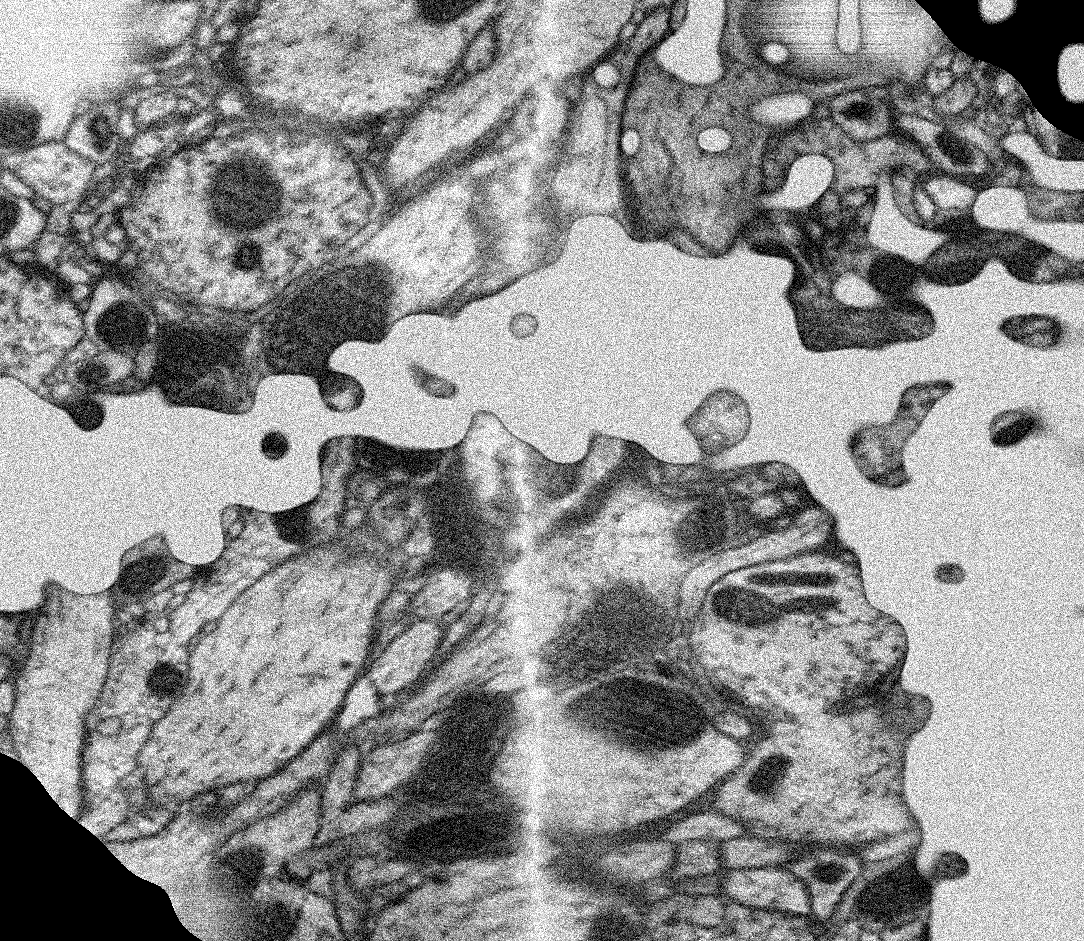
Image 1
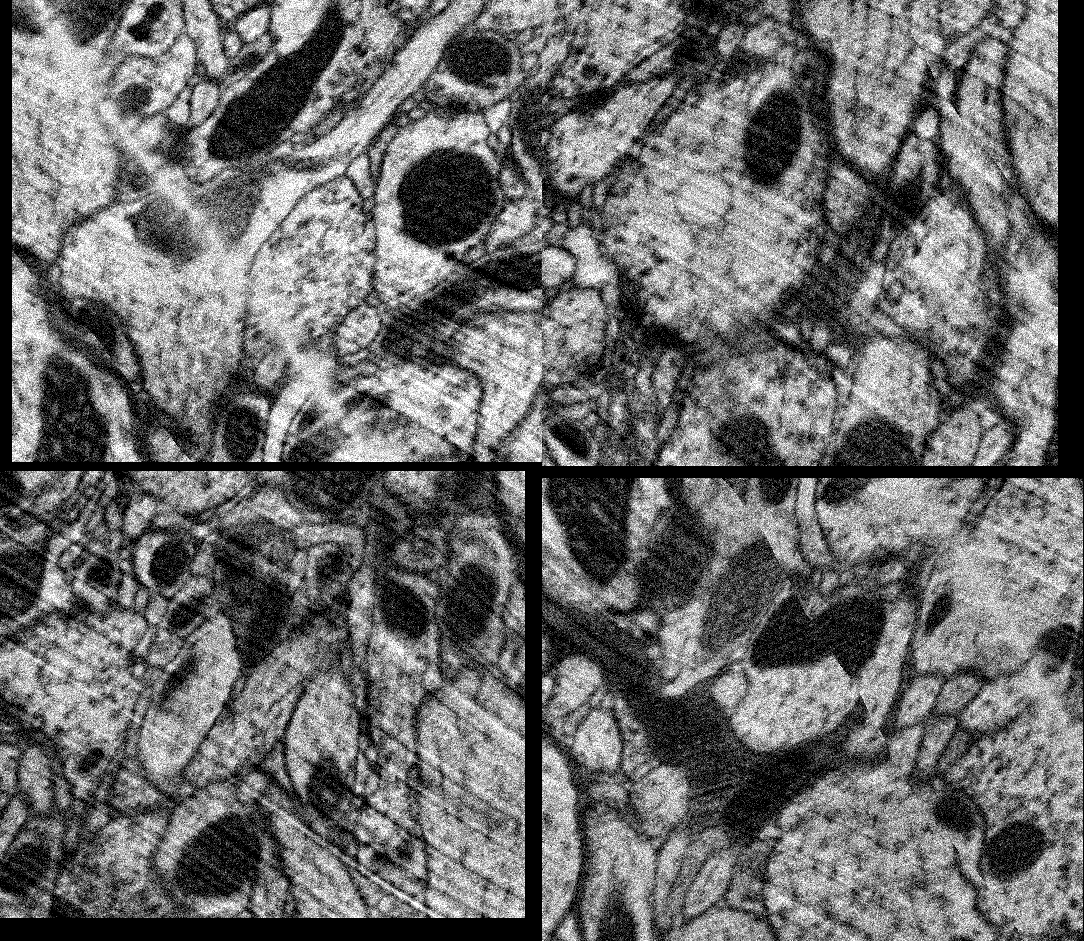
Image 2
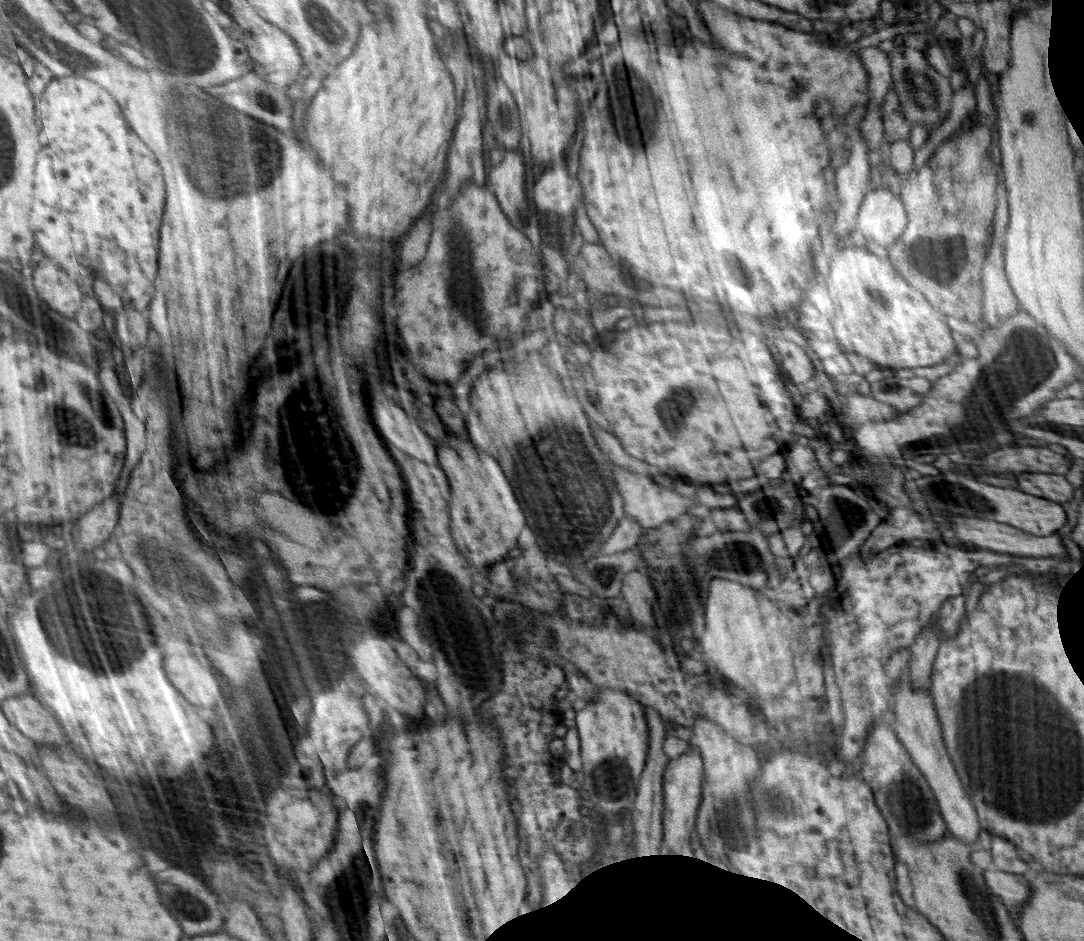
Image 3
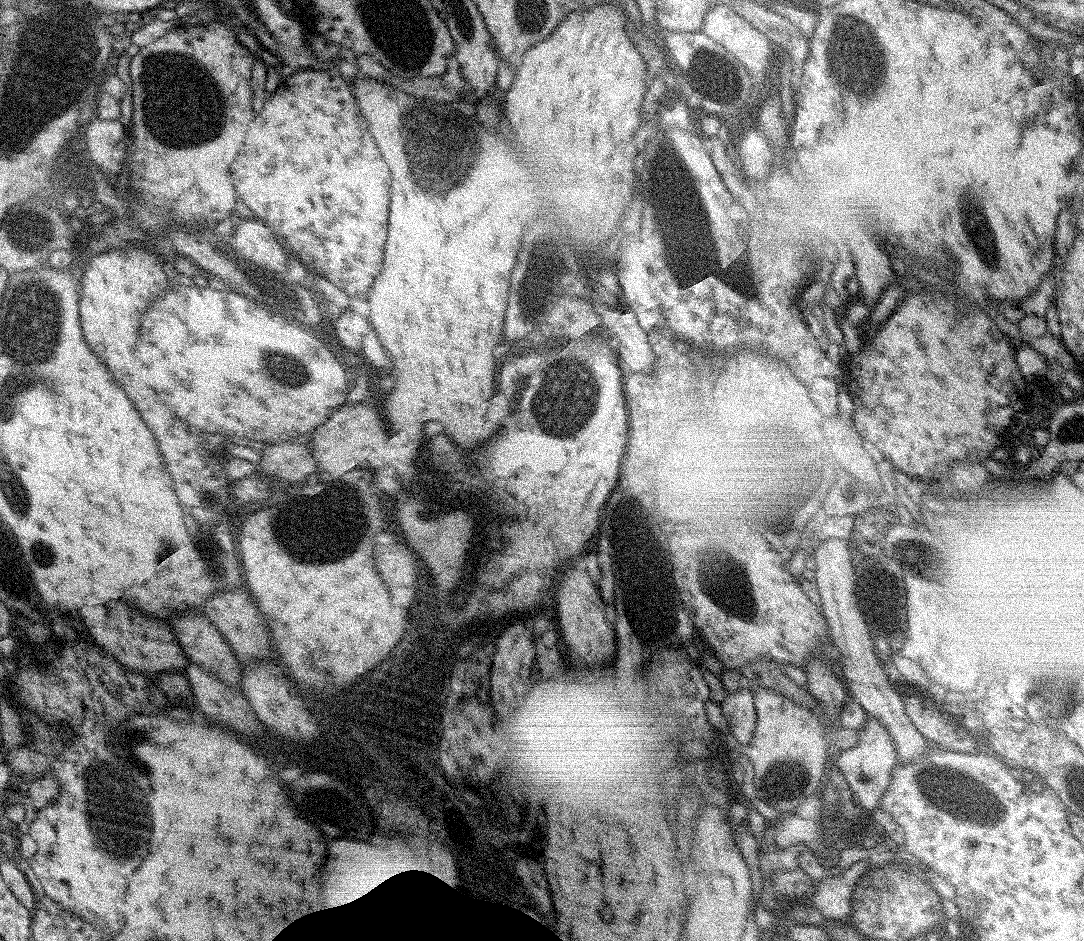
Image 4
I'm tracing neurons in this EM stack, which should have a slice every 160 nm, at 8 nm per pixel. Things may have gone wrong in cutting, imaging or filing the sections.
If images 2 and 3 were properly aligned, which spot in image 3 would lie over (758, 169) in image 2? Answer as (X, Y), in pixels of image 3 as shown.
(654, 147)

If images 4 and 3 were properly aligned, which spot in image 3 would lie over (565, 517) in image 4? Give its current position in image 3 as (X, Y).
(359, 602)

